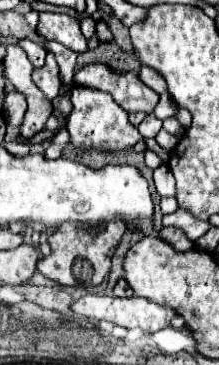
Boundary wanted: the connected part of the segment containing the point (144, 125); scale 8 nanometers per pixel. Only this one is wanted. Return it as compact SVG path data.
M147 115L141 123L139 123L139 133L143 135L143 139L149 139L149 137L155 137L159 131L161 131L161 121L153 115Z

